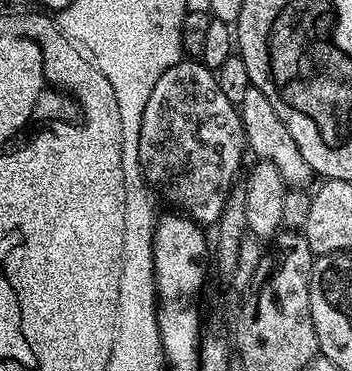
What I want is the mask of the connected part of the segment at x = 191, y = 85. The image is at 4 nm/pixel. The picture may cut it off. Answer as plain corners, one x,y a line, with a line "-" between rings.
183,58
169,66
161,78
157,78
157,86
153,86
153,94
149,94
149,103
145,105
145,114
141,118
139,167
143,170
143,179
175,207
172,209
200,226
214,223
232,192
235,175
243,164
243,152
247,151
239,109
229,102
229,98
225,98
225,94
221,94
221,86
215,81
212,69
205,67
198,59

